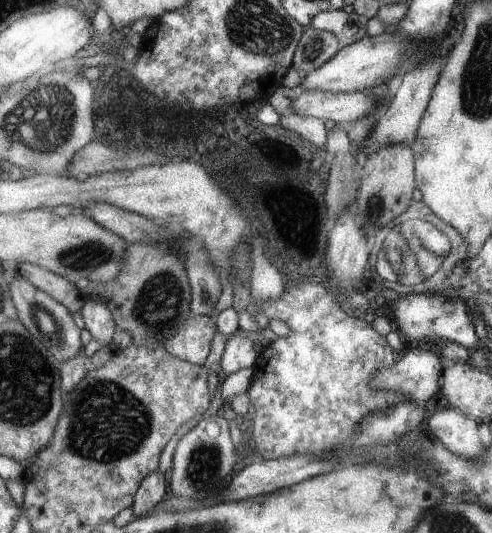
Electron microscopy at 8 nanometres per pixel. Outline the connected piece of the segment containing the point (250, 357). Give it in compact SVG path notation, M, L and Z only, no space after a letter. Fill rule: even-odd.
M235 336L227 342L221 362L226 376L241 370L241 368L254 366L258 355L253 351L253 343L245 336Z

